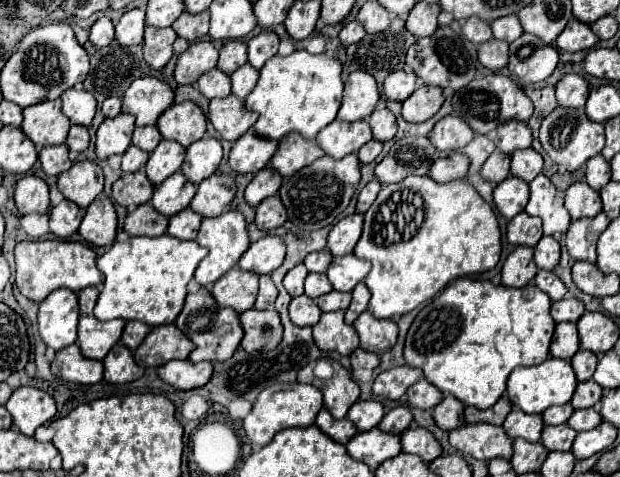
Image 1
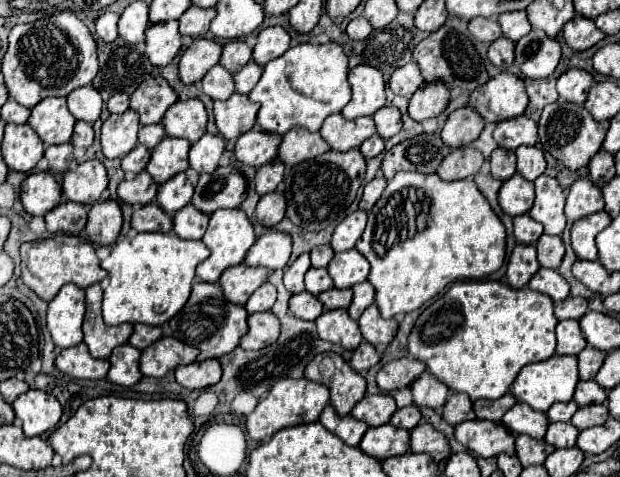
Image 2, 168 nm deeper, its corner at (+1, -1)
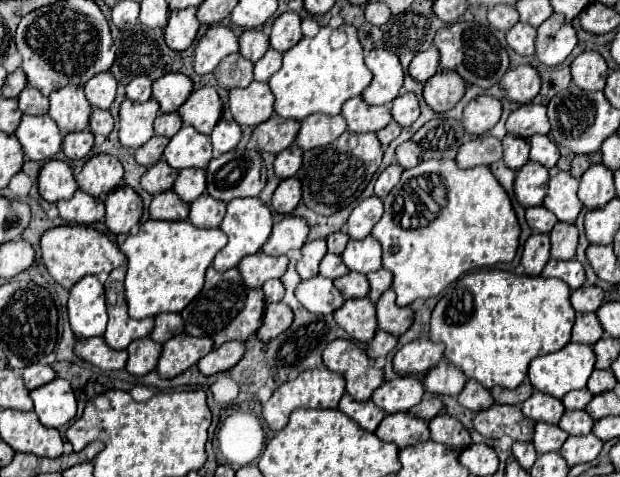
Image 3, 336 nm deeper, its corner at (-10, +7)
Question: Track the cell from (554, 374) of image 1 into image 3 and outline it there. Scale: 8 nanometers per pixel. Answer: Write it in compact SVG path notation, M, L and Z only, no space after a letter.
M566 344L562 350L544 354L530 362L528 378L532 386L544 394L570 392L586 388L586 382L594 370L594 350L586 344Z

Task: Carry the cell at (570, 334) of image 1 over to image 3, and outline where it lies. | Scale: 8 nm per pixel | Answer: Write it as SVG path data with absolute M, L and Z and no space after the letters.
M576 314L576 324L572 328L572 342L582 342L582 344L596 344L604 334L602 324L598 322L596 314Z

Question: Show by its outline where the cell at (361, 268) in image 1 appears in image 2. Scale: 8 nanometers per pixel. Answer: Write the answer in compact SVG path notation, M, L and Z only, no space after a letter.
M355 248L335 254L327 266L329 276L335 282L335 288L353 288L359 282L365 282L369 276L369 262Z

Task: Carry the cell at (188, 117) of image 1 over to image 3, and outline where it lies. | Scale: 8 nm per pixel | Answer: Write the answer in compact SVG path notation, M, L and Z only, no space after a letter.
M212 86L194 90L188 100L178 108L184 124L194 126L202 134L210 134L222 116L222 100Z

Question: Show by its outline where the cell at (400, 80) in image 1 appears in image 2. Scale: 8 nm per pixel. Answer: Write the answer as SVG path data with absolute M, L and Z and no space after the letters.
M411 60L409 64L405 64L403 68L397 68L389 80L389 88L399 94L399 96L405 96L409 98L419 86L423 84L421 80L421 72L417 68L417 64Z

